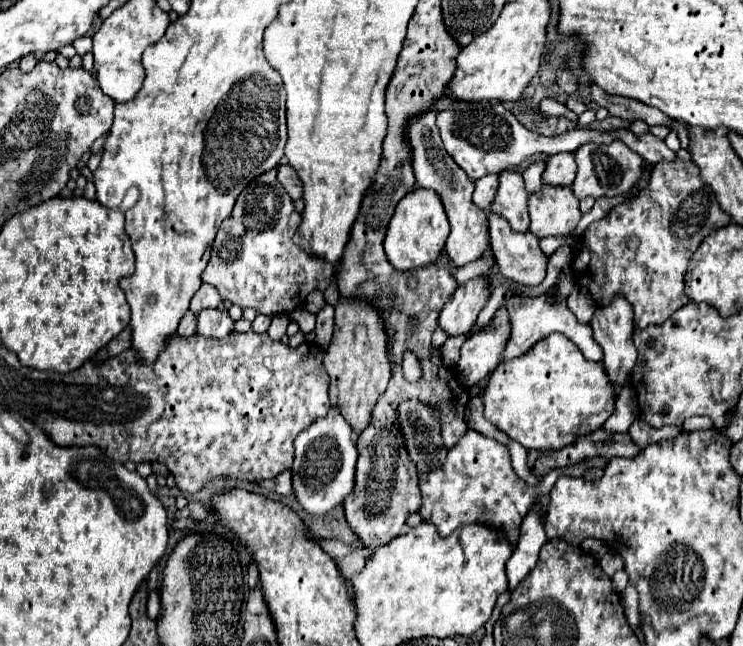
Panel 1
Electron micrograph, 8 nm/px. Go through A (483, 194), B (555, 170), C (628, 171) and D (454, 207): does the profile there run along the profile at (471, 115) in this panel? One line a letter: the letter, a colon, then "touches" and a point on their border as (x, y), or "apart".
A: touches (485, 175)
B: touches (561, 151)
C: touches (609, 143)
D: touches (447, 151)

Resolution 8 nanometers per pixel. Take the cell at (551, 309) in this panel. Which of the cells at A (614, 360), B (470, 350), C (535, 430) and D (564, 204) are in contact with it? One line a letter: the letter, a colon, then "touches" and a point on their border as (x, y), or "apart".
A: touches (596, 342)
B: touches (509, 331)
C: touches (548, 336)
D: apart

